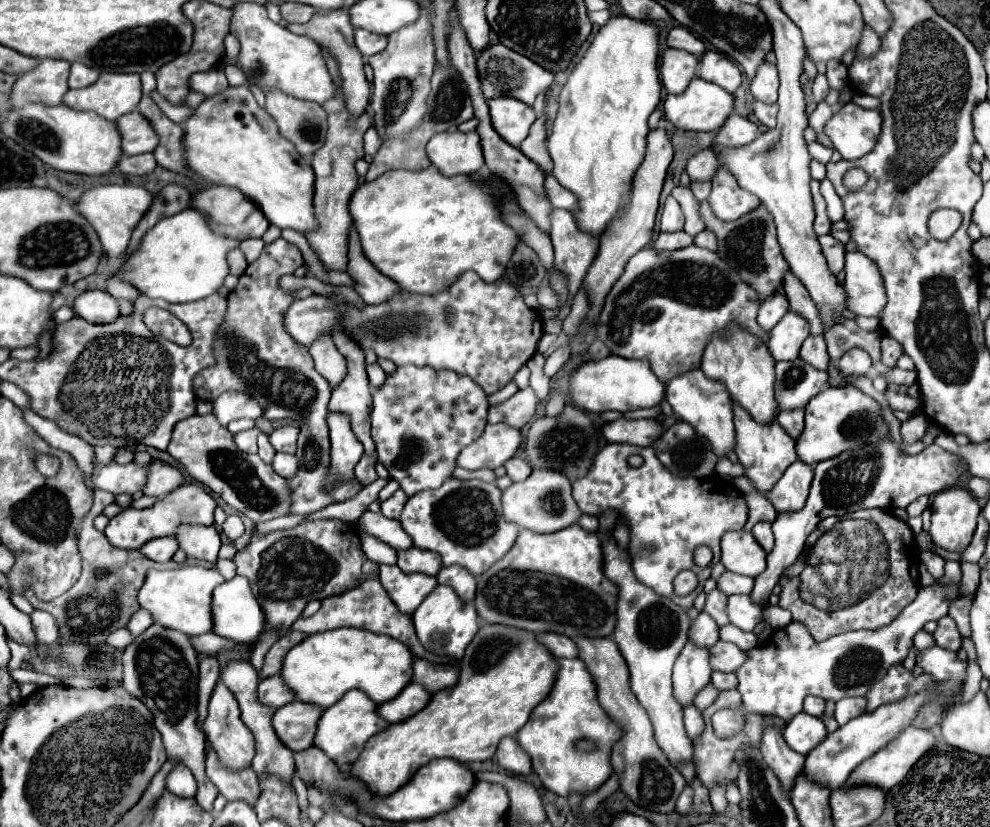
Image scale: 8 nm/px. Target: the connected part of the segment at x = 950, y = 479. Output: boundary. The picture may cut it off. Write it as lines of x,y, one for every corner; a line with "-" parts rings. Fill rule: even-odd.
887,436
873,444
873,452
865,452
863,456
843,452
835,458
821,460
813,470
815,476
805,506
795,512
781,512
773,522
775,548
771,550
771,554
767,554
767,570
759,578
755,578
755,588
751,592
753,602
761,604
771,594
771,588
779,582
783,570
799,558
805,548
807,536
817,528
823,518
845,516
863,508
907,508
915,498
923,494
937,494
957,482
959,470
955,470
955,458
959,456
945,452
937,444
927,446
921,454
909,456
901,452
899,446
895,446
893,440

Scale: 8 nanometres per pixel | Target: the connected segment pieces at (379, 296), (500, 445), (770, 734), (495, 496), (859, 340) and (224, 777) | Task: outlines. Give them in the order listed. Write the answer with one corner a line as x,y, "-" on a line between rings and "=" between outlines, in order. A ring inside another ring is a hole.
355,226
349,230
349,244
347,244
347,270
345,270
353,282
355,282
355,292
363,298
365,304
379,304
385,302
391,294
395,294
399,288
397,284
383,276
371,262
367,262
359,234
355,232
=
487,424
483,434
471,442
457,458
457,466
467,470
477,468
497,468
503,466
515,452
521,448
523,436
521,430
501,424
=
767,730
767,734
763,734
763,742
761,742
759,750
763,754
765,764
777,776
781,790
785,794
789,794
795,784
795,778
799,776
799,770
803,768
803,756
793,752
787,746
787,742
783,740
783,734
779,730
=
449,478
437,490
423,490
411,496
399,518
413,546
441,554
443,566
459,564
473,576
481,576
501,560
519,536
519,526
507,522
501,512
501,490
481,480
=
841,320
837,326
833,326
827,332
827,344
829,344
827,350
829,350
829,356
833,362
837,362
853,346
867,350
871,360
879,362
881,360
879,342
881,342
881,334
861,330
855,320
=
207,748
207,776
209,780
217,786
217,790
229,800
245,800
249,806
255,806
255,802
259,800
259,780
257,774
247,768
241,770
239,774
231,774
231,770
223,770
223,764
217,762
215,752
211,748

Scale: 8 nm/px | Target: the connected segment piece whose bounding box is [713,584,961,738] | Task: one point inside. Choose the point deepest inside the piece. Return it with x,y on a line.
776,678

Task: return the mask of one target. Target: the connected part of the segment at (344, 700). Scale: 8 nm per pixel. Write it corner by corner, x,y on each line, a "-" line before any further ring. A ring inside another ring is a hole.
349,690
347,694
341,696
339,702
335,702
333,706
329,706
321,714
321,718
317,722
317,732
315,732
315,742
313,744
317,748
321,748
339,766
341,764
351,766
359,758
359,754
363,752
365,742
373,734
377,734
379,730
387,728
387,724
389,724
389,722
383,722
383,718
379,718
375,714
375,708
377,708
377,704
373,704
363,692

